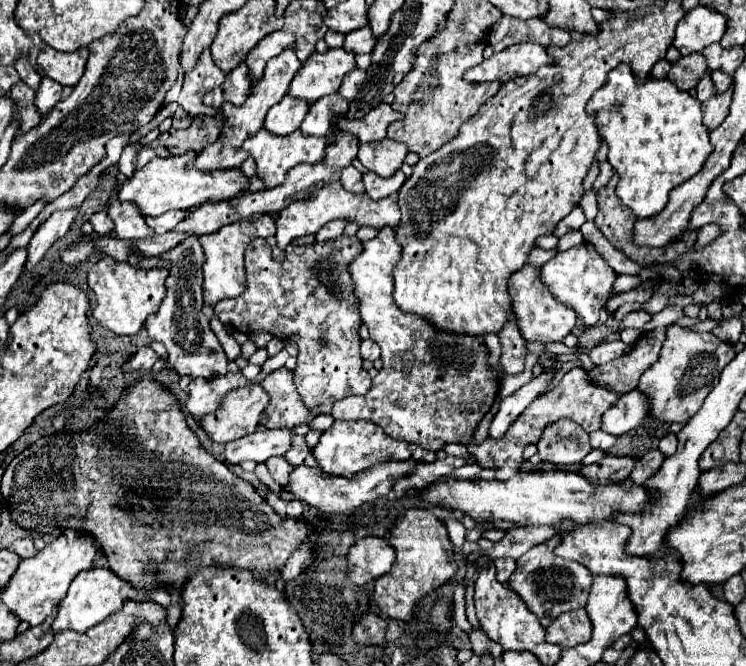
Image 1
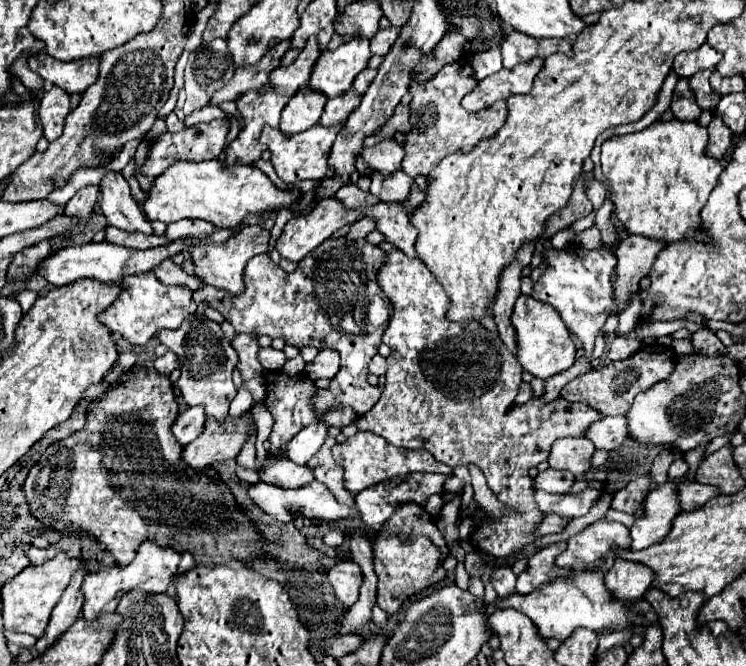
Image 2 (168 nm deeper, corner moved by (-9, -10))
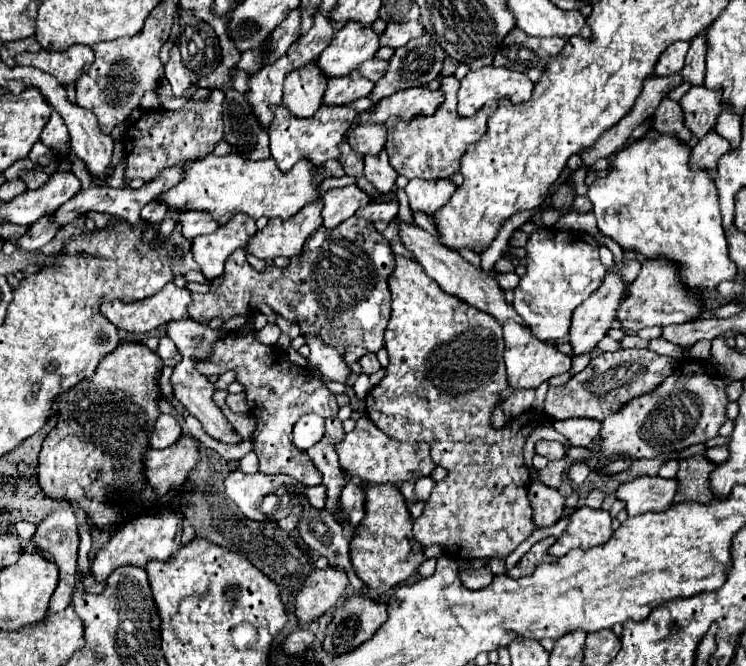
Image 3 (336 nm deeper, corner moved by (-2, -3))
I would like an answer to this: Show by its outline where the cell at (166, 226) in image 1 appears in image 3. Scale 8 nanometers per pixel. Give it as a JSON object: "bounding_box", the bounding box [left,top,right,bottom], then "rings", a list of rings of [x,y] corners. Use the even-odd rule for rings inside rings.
{"bounding_box":[176,212,218,238],"rings":[[[180,212],[176,216],[176,222],[182,226],[184,238],[212,234],[218,228],[218,224],[210,216],[206,216],[204,212]]]}

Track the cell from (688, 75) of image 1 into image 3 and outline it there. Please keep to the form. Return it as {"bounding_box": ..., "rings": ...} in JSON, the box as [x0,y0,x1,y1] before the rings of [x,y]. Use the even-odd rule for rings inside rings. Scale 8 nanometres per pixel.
{"bounding_box":[652,96,692,142],"rings":[[[664,96],[658,110],[654,112],[654,124],[652,126],[662,134],[676,134],[676,136],[684,138],[686,142],[692,138],[690,130],[684,126],[684,110],[682,110],[680,102],[676,102],[668,96]]]}

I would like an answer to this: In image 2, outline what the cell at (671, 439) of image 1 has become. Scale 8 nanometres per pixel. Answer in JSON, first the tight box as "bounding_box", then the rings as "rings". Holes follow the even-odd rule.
{"bounding_box":[669,459,689,479],"rings":[[[677,459],[669,469],[669,479],[681,479],[689,473],[689,465],[683,459]]]}

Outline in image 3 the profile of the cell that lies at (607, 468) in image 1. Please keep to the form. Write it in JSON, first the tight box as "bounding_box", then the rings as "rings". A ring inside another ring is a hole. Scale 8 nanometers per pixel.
{"bounding_box":[528,482,566,528],"rings":[[[532,482],[528,488],[528,496],[530,496],[530,504],[534,508],[536,528],[552,526],[562,516],[566,498],[558,490],[544,486],[542,482]]]}

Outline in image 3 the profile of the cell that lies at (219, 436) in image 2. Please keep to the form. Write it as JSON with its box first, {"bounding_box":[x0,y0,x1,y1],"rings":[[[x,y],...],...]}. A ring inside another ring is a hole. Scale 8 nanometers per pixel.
{"bounding_box":[146,436,200,500],"rings":[[[182,436],[172,446],[146,454],[146,478],[156,490],[156,500],[178,490],[198,460],[200,448],[198,440],[192,436]]]}

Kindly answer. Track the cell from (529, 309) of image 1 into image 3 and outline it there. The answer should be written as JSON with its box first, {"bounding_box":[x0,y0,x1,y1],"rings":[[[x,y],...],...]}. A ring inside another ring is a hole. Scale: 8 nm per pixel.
{"bounding_box":[504,320,572,388],"rings":[[[514,320],[504,322],[504,342],[506,342],[504,362],[506,362],[506,372],[508,372],[510,386],[538,388],[544,380],[550,380],[556,374],[568,372],[568,368],[572,366],[572,358],[568,354],[562,354],[560,350],[556,350],[554,344],[536,338],[534,332],[528,326],[518,324]]]}

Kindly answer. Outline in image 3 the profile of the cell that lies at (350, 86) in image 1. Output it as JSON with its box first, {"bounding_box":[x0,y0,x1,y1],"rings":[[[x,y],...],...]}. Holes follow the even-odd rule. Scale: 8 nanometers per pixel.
{"bounding_box":[358,58,386,82],"rings":[[[372,58],[372,60],[366,60],[366,62],[362,62],[360,66],[358,66],[358,72],[364,76],[364,78],[368,78],[370,82],[378,82],[380,78],[382,78],[382,72],[386,72],[386,60],[376,60],[376,58]]]}

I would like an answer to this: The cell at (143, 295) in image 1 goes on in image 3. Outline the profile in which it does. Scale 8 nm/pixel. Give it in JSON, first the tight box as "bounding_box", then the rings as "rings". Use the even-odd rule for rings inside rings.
{"bounding_box":[100,282,190,332],"rings":[[[168,282],[158,294],[144,298],[144,300],[136,300],[136,302],[122,302],[122,300],[112,300],[112,302],[102,302],[100,304],[100,312],[116,326],[122,328],[126,332],[150,332],[158,326],[164,326],[168,322],[174,320],[182,320],[188,316],[188,304],[190,304],[190,290],[188,288],[178,288],[176,284]]]}

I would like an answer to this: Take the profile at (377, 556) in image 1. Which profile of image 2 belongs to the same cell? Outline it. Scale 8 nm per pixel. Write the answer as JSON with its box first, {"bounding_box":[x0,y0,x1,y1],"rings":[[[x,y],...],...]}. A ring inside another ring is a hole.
{"bounding_box":[329,561,363,607],"rings":[[[339,561],[329,569],[329,583],[337,595],[337,599],[343,603],[343,607],[351,607],[359,597],[363,575],[355,561]]]}

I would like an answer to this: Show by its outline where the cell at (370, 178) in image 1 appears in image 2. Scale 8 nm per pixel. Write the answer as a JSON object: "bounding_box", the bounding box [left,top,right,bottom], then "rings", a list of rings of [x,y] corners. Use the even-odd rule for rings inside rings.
{"bounding_box":[371,169,413,203],"rings":[[[397,169],[393,175],[377,175],[377,171],[371,175],[371,193],[385,203],[401,203],[407,199],[413,179],[405,175],[401,169]]]}

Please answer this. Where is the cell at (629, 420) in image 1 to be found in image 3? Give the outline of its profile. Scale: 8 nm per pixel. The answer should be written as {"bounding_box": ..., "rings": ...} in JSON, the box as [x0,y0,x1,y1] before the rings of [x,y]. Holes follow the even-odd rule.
{"bounding_box":[554,418,602,446],"rings":[[[570,418],[554,422],[554,428],[568,438],[570,446],[590,446],[594,440],[600,438],[602,422],[592,418]]]}

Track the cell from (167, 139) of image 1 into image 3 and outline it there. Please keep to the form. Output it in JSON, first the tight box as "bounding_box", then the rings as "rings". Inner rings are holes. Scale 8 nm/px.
{"bounding_box":[124,88,224,182],"rings":[[[214,88],[206,102],[186,104],[178,112],[170,112],[162,108],[144,112],[142,118],[134,122],[124,134],[124,148],[126,148],[126,160],[128,160],[128,166],[124,172],[126,180],[130,182],[132,178],[142,178],[144,182],[152,182],[166,168],[212,154],[216,142],[222,140],[224,136],[222,102],[224,102],[224,92]]]}

